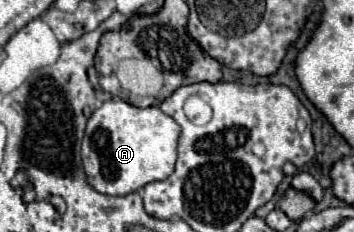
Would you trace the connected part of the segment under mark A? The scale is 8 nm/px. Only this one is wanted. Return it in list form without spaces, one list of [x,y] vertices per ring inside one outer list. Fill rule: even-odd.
[[[110,99],[98,107],[86,125],[82,139],[82,165],[86,181],[102,195],[128,195],[152,181],[174,173],[180,127],[160,107],[134,107],[122,99]]]

